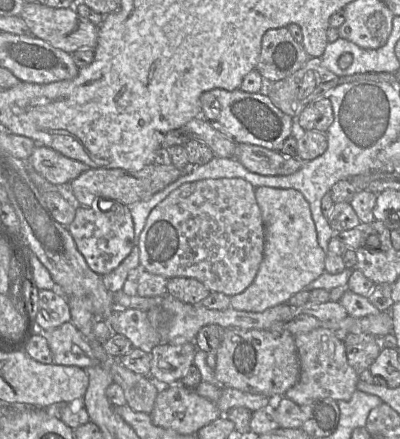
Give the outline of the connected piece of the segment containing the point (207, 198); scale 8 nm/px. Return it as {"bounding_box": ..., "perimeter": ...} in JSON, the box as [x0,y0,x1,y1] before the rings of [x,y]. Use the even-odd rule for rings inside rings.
{"bounding_box":[137,178,264,297],"perimeter":[[[243,178],[203,179],[182,184],[155,206],[148,215],[137,245],[139,248],[140,265],[148,272],[161,275],[166,279],[172,277],[195,278],[204,284],[211,292],[221,292],[229,297],[243,292],[255,279],[263,258],[264,250],[264,224],[260,208],[255,199],[254,190],[253,185]]]}

